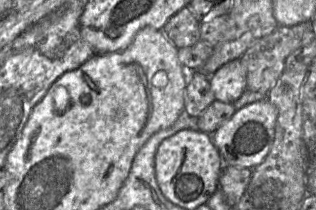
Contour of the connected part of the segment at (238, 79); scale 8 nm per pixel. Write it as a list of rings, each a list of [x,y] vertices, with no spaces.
[[[240,58],[222,65],[209,77],[215,99],[233,103],[246,90],[246,72]]]

